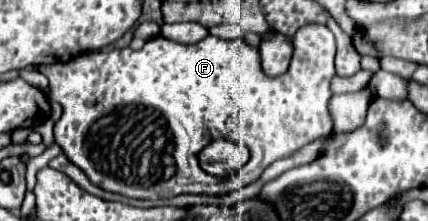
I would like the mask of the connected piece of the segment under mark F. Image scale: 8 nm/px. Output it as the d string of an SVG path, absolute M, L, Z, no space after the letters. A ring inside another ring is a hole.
M307 25L303 29L297 31L295 35L295 49L293 49L293 59L289 65L289 71L281 77L265 77L265 73L261 71L261 61L259 61L259 51L253 49L251 45L245 43L245 39L235 39L235 41L225 41L213 35L207 35L203 41L195 43L195 45L183 45L183 43L175 43L171 39L165 37L155 37L149 39L143 49L133 51L131 47L125 49L113 49L113 51L99 51L99 53L83 53L79 57L73 57L71 61L65 63L53 63L53 65L39 65L37 69L49 79L49 101L55 101L63 107L63 115L61 119L55 123L55 141L61 145L63 153L67 155L67 159L71 163L75 163L77 167L81 167L87 177L91 179L91 183L99 185L105 191L113 191L113 193L121 193L125 197L135 197L135 199L159 199L159 197L171 197L171 195L179 195L179 193L205 193L205 195L221 196L221 193L231 193L237 191L241 187L245 187L256 181L267 165L271 165L277 159L289 157L293 155L297 149L329 135L333 131L333 121L331 121L331 113L329 113L329 101L333 97L331 93L331 79L335 77L334 59L336 55L336 42L334 35L325 25ZM223 137L223 139L231 139L231 141L245 141L245 145L251 151L251 157L247 161L247 165L235 173L233 177L211 177L207 175L197 161L197 153L209 145L213 139Z

